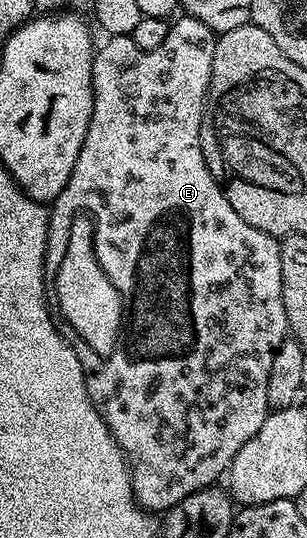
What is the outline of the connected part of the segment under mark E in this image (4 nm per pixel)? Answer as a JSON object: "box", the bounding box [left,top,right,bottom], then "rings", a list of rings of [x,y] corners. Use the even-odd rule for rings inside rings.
{"box":[66,16,290,512],"rings":[[[180,16],[176,23],[171,23],[166,40],[158,44],[158,48],[143,50],[138,48],[138,44],[134,44],[131,36],[112,36],[101,50],[99,47],[95,51],[92,60],[94,108],[86,140],[78,152],[78,160],[74,164],[74,172],[66,191],[66,198],[80,202],[79,209],[91,218],[95,226],[93,248],[97,259],[123,302],[122,333],[113,348],[112,366],[108,366],[108,374],[116,374],[116,378],[112,378],[116,386],[108,390],[108,386],[104,386],[104,378],[100,378],[100,382],[96,382],[96,390],[90,391],[88,395],[96,403],[112,439],[124,453],[124,461],[128,463],[132,476],[132,495],[136,497],[136,505],[149,512],[166,512],[174,504],[186,500],[186,496],[213,485],[217,481],[216,477],[219,474],[221,477],[227,471],[238,448],[242,448],[242,444],[246,444],[246,440],[250,440],[250,436],[254,436],[254,432],[262,428],[270,413],[270,368],[274,364],[278,348],[290,334],[282,300],[280,242],[273,235],[246,224],[246,220],[242,220],[242,216],[238,216],[238,212],[230,208],[230,200],[224,195],[221,183],[216,183],[216,178],[204,159],[204,146],[200,143],[199,134],[200,129],[203,131],[206,126],[206,103],[208,86],[212,82],[216,40],[217,35],[206,24],[202,24],[202,20]]]}

